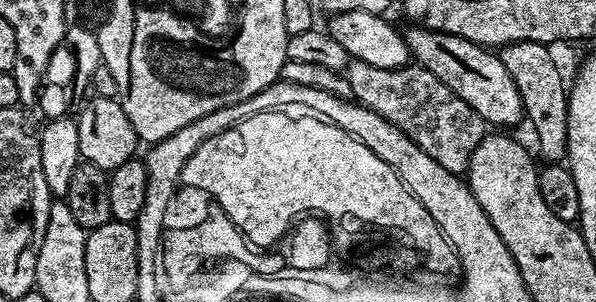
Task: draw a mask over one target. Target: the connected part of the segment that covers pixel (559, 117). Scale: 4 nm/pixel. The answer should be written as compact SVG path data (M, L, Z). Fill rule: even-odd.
M514 42L498 51L501 64L505 64L505 72L513 76L513 84L517 84L517 92L521 92L523 113L526 121L531 121L531 130L535 133L535 142L539 145L538 157L547 164L559 164L567 156L567 140L569 138L569 93L568 83L563 83L563 74L550 54L548 47L541 42Z

